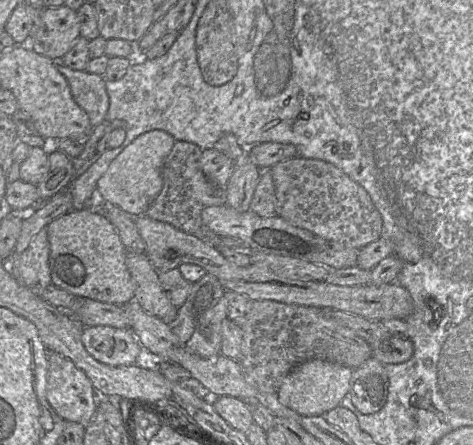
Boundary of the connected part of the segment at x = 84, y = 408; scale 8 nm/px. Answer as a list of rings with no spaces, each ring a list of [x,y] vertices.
[[[49,352],[46,398],[53,410],[65,421],[88,426],[98,407],[98,393],[81,369],[57,352]]]

